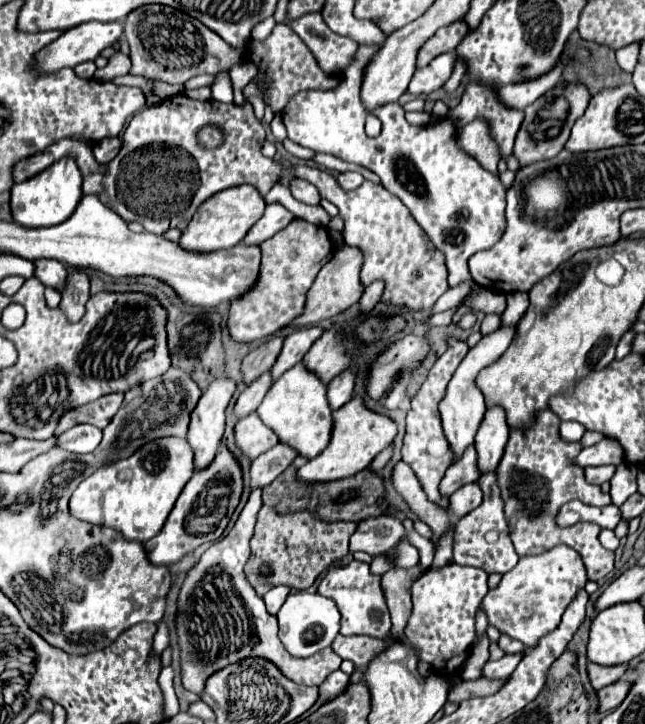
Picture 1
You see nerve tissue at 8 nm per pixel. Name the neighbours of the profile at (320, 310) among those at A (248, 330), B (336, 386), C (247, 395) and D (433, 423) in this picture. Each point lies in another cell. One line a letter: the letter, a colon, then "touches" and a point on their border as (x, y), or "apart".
A: touches (309, 289)
B: apart
C: apart
D: apart

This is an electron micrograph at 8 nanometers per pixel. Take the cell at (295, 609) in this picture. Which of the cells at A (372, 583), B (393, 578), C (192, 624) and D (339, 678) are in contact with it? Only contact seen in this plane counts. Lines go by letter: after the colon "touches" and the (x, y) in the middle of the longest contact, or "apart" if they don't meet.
A: touches (336, 605)
B: apart
C: touches (287, 650)
D: apart

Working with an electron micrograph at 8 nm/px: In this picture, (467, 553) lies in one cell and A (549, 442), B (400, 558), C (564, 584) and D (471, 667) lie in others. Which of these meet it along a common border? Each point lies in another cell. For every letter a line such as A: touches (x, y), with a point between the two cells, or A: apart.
A: touches (505, 517)
B: apart
C: touches (513, 567)
D: apart

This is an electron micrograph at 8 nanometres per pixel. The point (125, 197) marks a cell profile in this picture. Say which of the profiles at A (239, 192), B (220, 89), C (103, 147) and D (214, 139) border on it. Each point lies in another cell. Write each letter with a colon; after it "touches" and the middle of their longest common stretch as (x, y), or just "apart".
A: touches (223, 190)
B: touches (221, 101)
C: touches (105, 162)
D: touches (213, 147)

